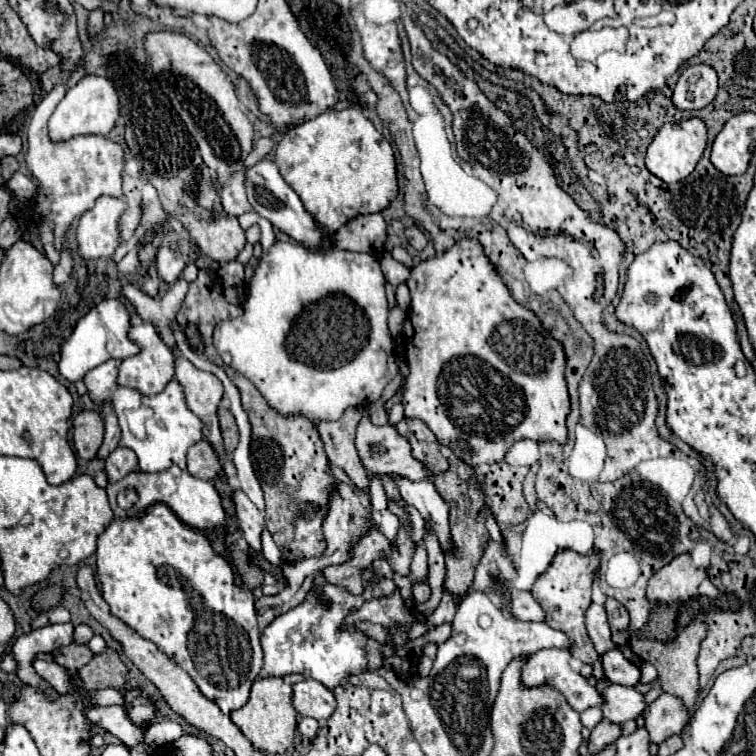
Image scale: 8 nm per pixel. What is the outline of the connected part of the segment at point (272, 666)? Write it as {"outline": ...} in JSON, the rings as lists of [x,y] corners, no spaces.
{"outline":[[[363,582],[363,594],[353,596],[349,590],[333,584],[317,584],[315,592],[311,592],[299,606],[293,610],[285,612],[283,616],[275,618],[261,634],[261,646],[265,654],[265,664],[261,668],[261,678],[271,678],[271,676],[285,676],[285,674],[301,674],[303,678],[311,678],[321,682],[325,688],[333,690],[335,686],[343,684],[349,676],[367,672],[367,658],[365,658],[365,644],[367,644],[367,634],[359,632],[355,628],[345,628],[343,620],[357,610],[363,602],[373,598],[373,582]]]}

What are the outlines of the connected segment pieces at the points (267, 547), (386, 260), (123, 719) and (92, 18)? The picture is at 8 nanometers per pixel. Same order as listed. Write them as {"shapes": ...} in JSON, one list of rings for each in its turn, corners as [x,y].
{"shapes":[[[[263,530],[261,532],[261,546],[263,546],[263,556],[271,562],[271,564],[275,564],[275,566],[283,566],[283,560],[281,560],[281,552],[279,552],[279,548],[277,548],[277,544],[273,542],[273,538],[271,538],[271,534],[267,532],[267,530]]],[[[383,252],[381,258],[379,258],[379,262],[381,262],[381,270],[383,270],[383,274],[385,274],[385,280],[387,280],[389,284],[399,286],[399,284],[407,282],[411,270],[405,268],[401,262],[395,262],[389,252]]],[[[107,706],[107,708],[87,708],[85,716],[95,722],[97,726],[101,726],[103,730],[115,734],[127,748],[137,746],[139,742],[143,742],[143,728],[137,728],[129,722],[127,712],[121,706]]],[[[100,8],[90,12],[88,22],[89,37],[92,38],[103,33],[104,15],[104,11],[102,11]]]]}

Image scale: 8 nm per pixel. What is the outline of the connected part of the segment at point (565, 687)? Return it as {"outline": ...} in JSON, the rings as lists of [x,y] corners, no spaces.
{"outline":[[[539,650],[539,652],[527,656],[527,660],[523,664],[523,670],[521,670],[521,684],[525,688],[535,688],[535,686],[543,686],[547,682],[557,692],[561,692],[565,696],[565,700],[569,702],[569,706],[573,706],[573,710],[577,710],[577,712],[585,712],[587,708],[603,704],[601,694],[581,674],[571,670],[569,652],[565,652],[565,650]]]}

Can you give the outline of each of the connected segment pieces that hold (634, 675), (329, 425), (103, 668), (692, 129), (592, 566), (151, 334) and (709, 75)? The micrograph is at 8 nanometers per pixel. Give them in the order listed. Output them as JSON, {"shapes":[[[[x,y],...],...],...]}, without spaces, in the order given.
{"shapes":[[[[611,648],[607,652],[601,654],[601,662],[603,662],[603,670],[605,676],[613,682],[613,684],[621,684],[621,686],[635,686],[641,678],[641,672],[635,664],[631,664],[621,650]]],[[[349,408],[337,422],[319,422],[317,430],[325,444],[327,458],[333,466],[343,468],[351,482],[369,500],[369,476],[355,450],[355,428],[363,418],[363,408]]],[[[109,648],[105,654],[93,656],[93,660],[79,670],[79,680],[89,690],[97,690],[101,686],[103,688],[113,686],[123,690],[125,674],[127,674],[127,666],[119,660],[117,652]]],[[[699,118],[663,124],[663,128],[657,132],[657,136],[653,138],[653,142],[647,148],[645,166],[651,174],[655,174],[663,182],[673,184],[673,182],[687,178],[695,170],[705,146],[707,146],[707,128]]],[[[563,550],[553,558],[551,566],[537,578],[537,582],[531,588],[533,598],[545,610],[545,624],[567,634],[569,642],[573,642],[569,652],[575,658],[579,658],[583,664],[593,664],[599,658],[585,628],[585,610],[591,604],[591,582],[593,582],[597,568],[599,568],[597,552],[591,552],[589,556],[579,556],[573,550]]],[[[139,322],[133,324],[129,328],[129,338],[133,342],[137,342],[137,346],[141,348],[137,356],[131,356],[127,360],[121,362],[119,366],[119,376],[117,376],[117,384],[119,386],[127,386],[127,388],[135,388],[145,396],[153,396],[159,394],[167,382],[175,376],[175,362],[173,362],[173,352],[163,344],[163,340],[157,336],[155,328],[147,322]]],[[[707,64],[689,66],[677,80],[671,102],[677,110],[701,110],[717,94],[717,72]]]]}

